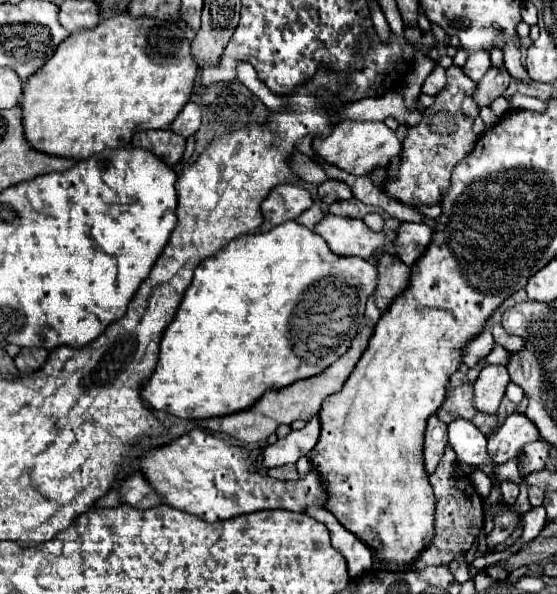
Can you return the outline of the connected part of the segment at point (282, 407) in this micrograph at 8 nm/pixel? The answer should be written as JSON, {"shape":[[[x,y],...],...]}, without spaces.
{"shape":[[[363,326],[359,330],[359,334],[355,336],[351,348],[335,362],[331,364],[331,368],[327,368],[327,372],[319,374],[319,376],[313,376],[311,380],[299,380],[291,386],[285,386],[281,390],[269,390],[265,392],[263,398],[259,398],[253,406],[249,406],[247,410],[243,412],[237,412],[237,414],[229,414],[229,416],[221,416],[221,418],[207,418],[207,420],[197,420],[195,424],[199,428],[205,428],[205,430],[211,430],[211,432],[223,432],[223,434],[229,434],[231,438],[239,440],[241,444],[263,444],[281,424],[291,424],[295,420],[311,420],[313,416],[319,414],[321,410],[321,404],[327,396],[339,392],[343,388],[343,384],[347,382],[349,374],[353,372],[355,364],[359,362],[361,354],[365,352],[367,348],[367,342],[369,342],[369,336],[373,334],[373,328],[367,328]]]}

